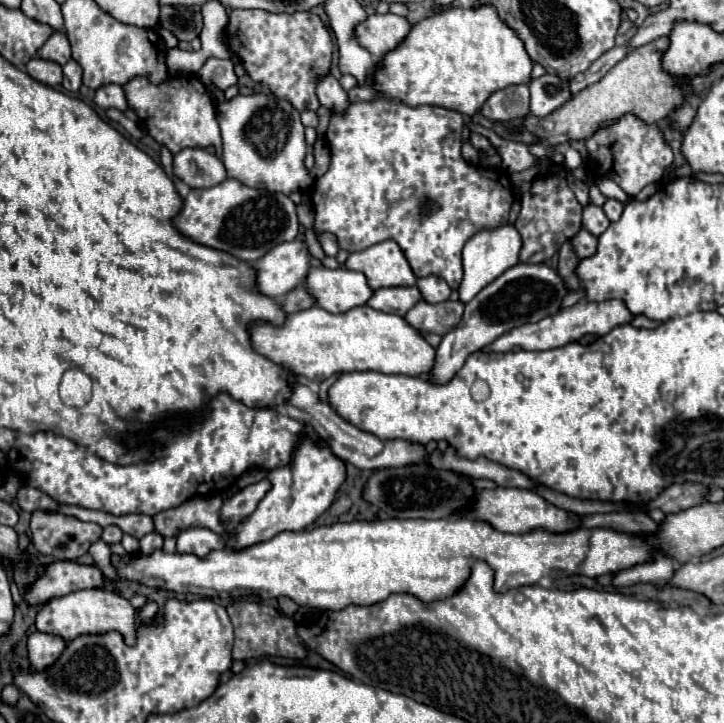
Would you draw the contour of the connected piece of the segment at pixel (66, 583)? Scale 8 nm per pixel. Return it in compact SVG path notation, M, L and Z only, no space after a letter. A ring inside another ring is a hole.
M59 561L47 567L45 577L41 577L35 585L31 585L25 599L27 603L35 605L51 597L61 597L71 591L91 589L91 587L103 587L103 575L97 567Z

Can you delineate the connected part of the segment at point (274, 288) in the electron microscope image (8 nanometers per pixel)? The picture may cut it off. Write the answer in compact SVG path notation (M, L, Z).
M289 241L273 247L253 263L257 291L269 299L281 299L287 291L301 285L309 269L309 247L305 241Z

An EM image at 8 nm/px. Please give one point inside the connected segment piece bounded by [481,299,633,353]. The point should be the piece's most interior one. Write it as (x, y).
(584, 318)

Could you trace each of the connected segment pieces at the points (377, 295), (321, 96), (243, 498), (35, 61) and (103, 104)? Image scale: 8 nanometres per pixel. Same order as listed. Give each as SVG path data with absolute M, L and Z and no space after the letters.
M385 287L385 289L373 291L367 305L371 309L383 311L383 313L395 313L403 317L419 299L421 299L421 293L417 287Z
M331 73L321 75L315 87L317 87L319 103L329 107L333 113L343 113L349 107L349 99L347 99L345 89L339 85L339 81Z
M263 479L255 485L249 485L245 489L241 489L237 495L233 495L231 499L227 499L221 507L221 519L231 519L231 521L239 521L243 517L249 517L259 501L267 495L267 491L271 489L269 479Z
M33 57L33 59L27 63L25 69L27 69L27 73L29 73L33 79L37 79L37 81L49 85L49 87L59 85L61 79L63 79L63 71L61 71L63 67L61 67L59 63L51 63L51 61L47 61L47 59Z
M115 83L99 87L97 93L95 93L95 103L101 109L109 109L109 107L115 107L115 109L121 109L121 111L129 109L123 85L115 85Z

